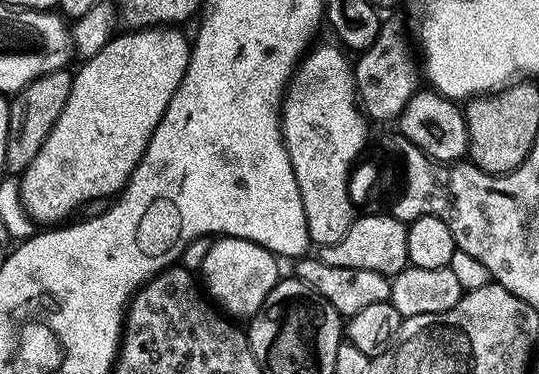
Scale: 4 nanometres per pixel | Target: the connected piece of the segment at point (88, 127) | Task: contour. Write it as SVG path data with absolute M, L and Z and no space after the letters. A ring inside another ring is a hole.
M175 25L165 27L145 27L142 31L128 30L127 35L116 34L110 39L101 50L95 55L88 55L82 60L83 63L79 67L79 72L74 72L71 80L71 88L69 89L69 101L65 101L65 109L61 109L61 117L57 117L57 121L53 125L53 129L49 133L49 137L45 137L45 145L41 145L41 149L37 153L37 157L33 157L33 161L22 172L19 182L20 201L23 207L30 215L31 219L39 225L59 225L64 222L63 219L70 211L78 212L83 203L91 203L95 199L103 199L106 195L114 196L122 191L123 186L127 184L127 179L133 173L133 169L141 161L141 157L145 153L145 149L149 145L149 141L153 137L153 133L157 129L157 125L161 121L161 117L165 113L165 109L169 105L169 101L173 97L173 93L181 85L185 69L191 60L191 43L182 35L180 28Z

